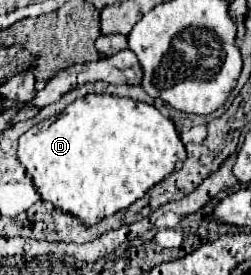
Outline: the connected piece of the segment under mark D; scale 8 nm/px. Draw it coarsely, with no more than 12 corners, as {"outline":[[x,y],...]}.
{"outline":[[96,93],[20,137],[44,201],[86,225],[186,149],[154,105]]}

